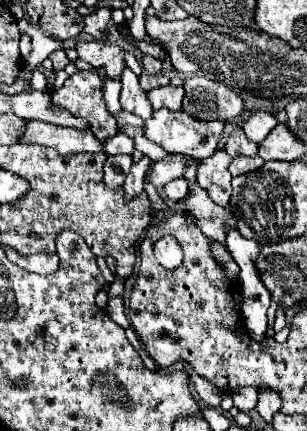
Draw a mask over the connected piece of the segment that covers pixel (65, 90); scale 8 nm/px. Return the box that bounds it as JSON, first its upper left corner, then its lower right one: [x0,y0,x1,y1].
[52,67,118,139]

